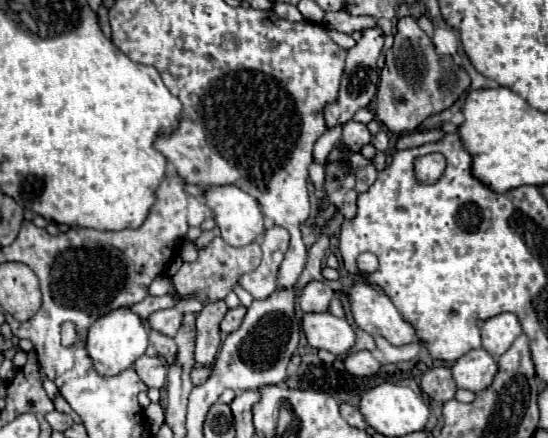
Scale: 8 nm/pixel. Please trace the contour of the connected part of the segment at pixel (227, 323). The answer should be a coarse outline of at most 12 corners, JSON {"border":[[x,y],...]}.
{"border":[[246,307],[228,309],[220,323],[222,333],[232,333],[240,327]]}

